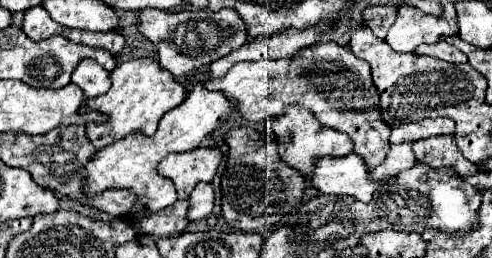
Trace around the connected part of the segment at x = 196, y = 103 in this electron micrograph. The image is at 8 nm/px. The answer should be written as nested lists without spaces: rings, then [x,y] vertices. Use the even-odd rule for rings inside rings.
[[[194,85],[192,93],[184,103],[180,103],[176,109],[168,111],[160,123],[158,131],[152,137],[144,135],[130,135],[128,139],[114,141],[94,153],[94,157],[86,163],[86,177],[82,183],[82,193],[86,197],[96,197],[104,193],[106,189],[130,189],[136,195],[136,205],[130,213],[122,215],[130,223],[138,223],[144,217],[158,213],[166,207],[170,207],[178,197],[174,183],[170,179],[164,179],[158,175],[156,167],[168,153],[184,153],[190,149],[196,149],[204,137],[208,137],[222,121],[228,119],[232,113],[232,103],[224,99],[224,95],[216,91],[208,91],[200,85]]]

